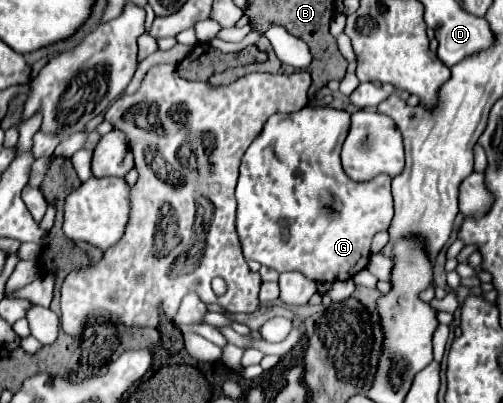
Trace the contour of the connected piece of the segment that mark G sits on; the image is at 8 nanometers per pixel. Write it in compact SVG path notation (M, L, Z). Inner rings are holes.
M305 106L299 112L293 114L275 114L267 120L267 124L263 126L261 134L251 142L251 148L245 152L243 160L241 160L241 170L239 170L239 182L237 182L237 232L241 238L241 246L243 246L243 254L247 260L255 260L263 266L269 266L277 272L301 272L305 278L313 280L313 282L337 282L337 280L349 280L351 276L355 276L357 272L361 272L367 264L369 264L369 256L371 256L371 240L377 232L387 230L389 222L393 218L393 194L391 194L391 180L389 176L377 176L371 182L365 184L357 184L353 180L349 180L349 176L343 172L341 168L341 144L349 132L349 112L343 110L333 110L333 108L309 108Z

